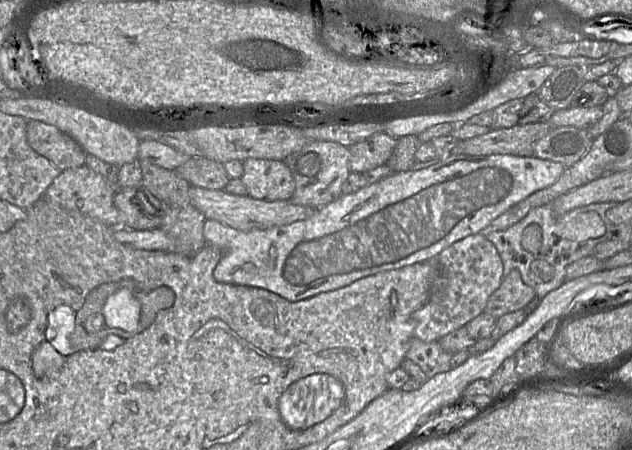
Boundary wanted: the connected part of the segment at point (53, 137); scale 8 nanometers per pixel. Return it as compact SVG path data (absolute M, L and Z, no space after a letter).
M27 121L27 141L39 155L60 170L85 165L86 152L69 135L41 121Z

